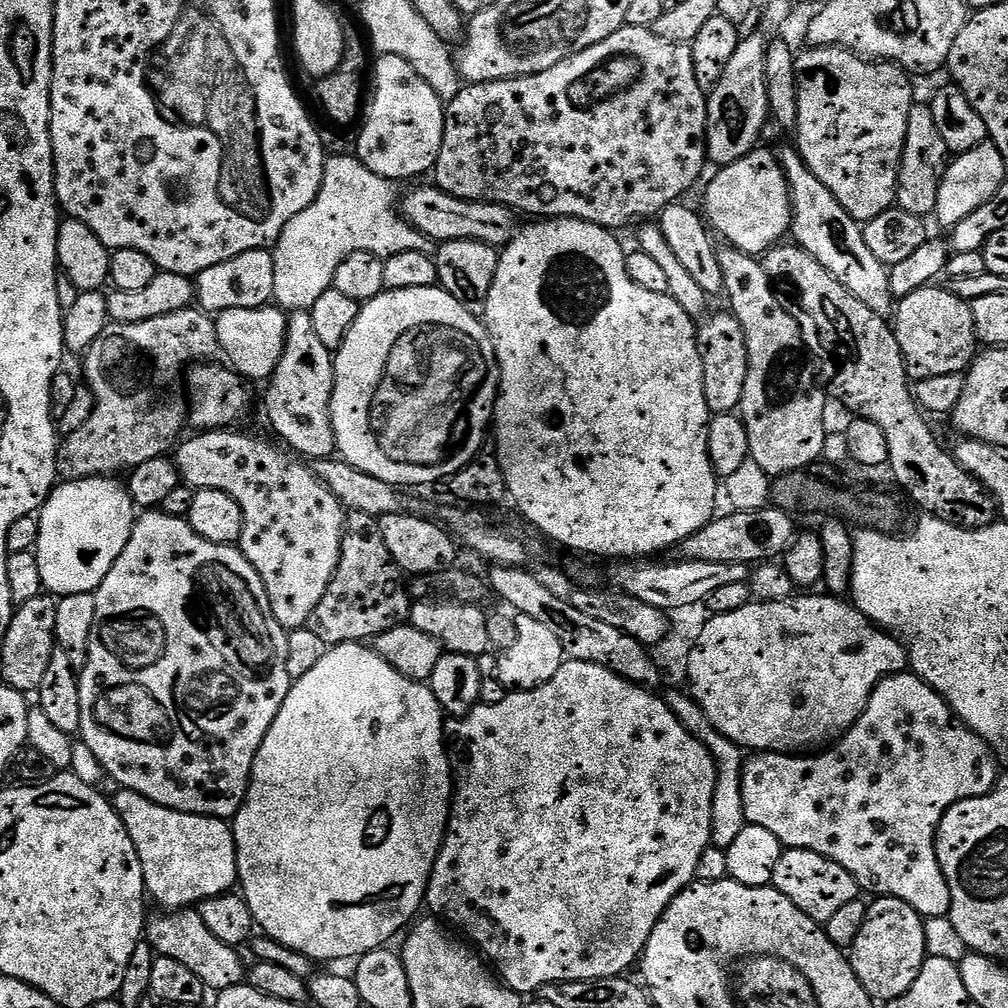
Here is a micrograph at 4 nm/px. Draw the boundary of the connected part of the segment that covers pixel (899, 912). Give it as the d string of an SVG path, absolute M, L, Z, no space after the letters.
M878 896L868 904L868 914L858 938L853 942L850 949L850 959L852 969L862 982L862 986L876 1002L887 1002L897 1000L910 986L914 986L914 978L918 978L918 970L922 970L924 961L928 959L929 954L926 950L926 930L924 929L925 917L919 916L906 902L902 902L893 896Z

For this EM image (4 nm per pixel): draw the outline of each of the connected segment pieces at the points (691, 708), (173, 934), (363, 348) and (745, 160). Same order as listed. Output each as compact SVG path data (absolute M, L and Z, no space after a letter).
M672 690L666 696L668 708L682 722L682 726L691 736L697 736L710 750L710 754L716 763L716 789L714 790L714 806L712 807L712 844L717 848L727 850L730 842L738 838L738 834L744 829L746 823L743 806L743 784L745 753L730 738L726 738L706 718L702 706L697 700L684 690Z
M164 910L147 921L146 942L152 947L156 956L174 958L182 962L198 978L202 978L205 989L219 994L222 990L233 988L236 984L245 983L246 964L240 961L240 952L226 946L210 930L206 930L206 922L202 922L199 911L196 910Z
M439 286L434 288L411 288L410 290L385 290L374 299L367 301L361 307L358 318L354 318L354 326L350 326L350 334L346 334L346 338L342 342L342 346L335 349L334 359L334 390L332 391L332 425L334 426L334 438L336 439L336 452L339 459L344 460L350 466L354 466L358 470L362 470L366 474L374 474L374 478L382 478L382 482L387 484L395 484L397 486L405 486L404 484L428 484L435 485L438 480L445 480L448 476L453 476L458 470L462 470L462 466L466 466L481 450L485 447L484 435L489 435L490 425L494 420L494 409L496 407L496 398L500 395L500 363L496 361L496 347L492 341L492 335L479 315L473 309L468 308L462 302L458 302L458 298L450 295L445 288Z
M757 146L742 158L738 158L738 162L723 165L717 172L720 173L709 182L708 189L704 192L704 208L702 207L711 231L719 239L721 236L725 245L751 256L760 258L763 257L763 252L764 255L771 253L772 249L789 235L792 227L792 192L788 188L788 175L784 173L777 153L767 152L763 146Z

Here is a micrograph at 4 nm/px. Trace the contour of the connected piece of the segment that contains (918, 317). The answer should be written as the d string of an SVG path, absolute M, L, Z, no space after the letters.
M929 286L914 290L909 296L903 297L895 305L895 316L894 331L898 338L898 346L904 355L904 365L908 371L908 375L913 381L938 378L941 374L964 372L977 355L978 341L971 303L962 298L958 298L953 292L948 291L947 287Z

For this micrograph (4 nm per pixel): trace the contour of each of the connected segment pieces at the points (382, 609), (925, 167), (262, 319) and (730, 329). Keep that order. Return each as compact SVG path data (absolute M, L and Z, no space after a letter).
M349 511L344 517L342 550L336 573L330 586L326 586L326 594L322 594L322 602L314 606L314 614L310 614L306 626L314 630L314 634L318 634L318 638L322 638L326 646L335 646L372 642L378 634L386 634L386 630L394 630L399 624L409 623L414 600L413 597L408 597L400 576L402 577L401 568L394 562L390 550L386 550L379 519L370 514Z
M913 103L910 110L910 122L906 122L906 142L898 174L896 187L896 204L915 216L931 217L938 202L938 186L948 169L950 153L938 126L934 122L934 114L927 103Z
M279 307L226 310L215 317L220 352L228 355L227 363L245 380L271 381L282 358L288 338L288 316Z
M713 311L705 315L696 329L696 341L702 358L706 404L709 413L718 416L727 416L739 409L748 374L746 334L737 317L732 315L731 311L723 311L716 313Z

